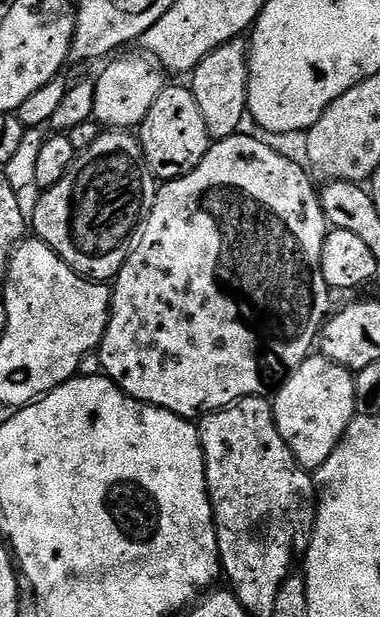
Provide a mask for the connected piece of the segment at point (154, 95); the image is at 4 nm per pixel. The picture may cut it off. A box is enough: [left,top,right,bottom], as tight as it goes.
[93,54,165,130]

